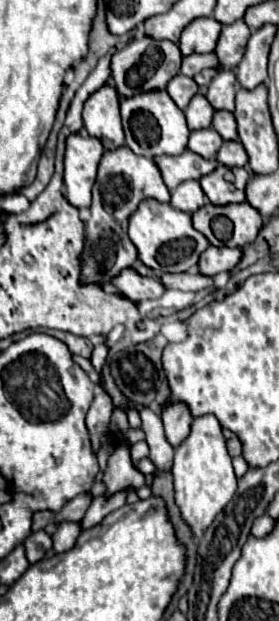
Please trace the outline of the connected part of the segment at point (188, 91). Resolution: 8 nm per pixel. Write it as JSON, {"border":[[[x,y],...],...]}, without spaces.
{"border":[[[177,74],[169,84],[167,84],[167,94],[171,96],[171,100],[181,108],[185,110],[187,104],[191,102],[191,98],[199,92],[199,86],[195,84],[193,78],[189,76],[183,76],[183,74]]]}

